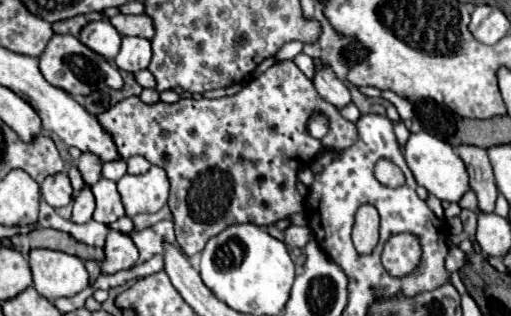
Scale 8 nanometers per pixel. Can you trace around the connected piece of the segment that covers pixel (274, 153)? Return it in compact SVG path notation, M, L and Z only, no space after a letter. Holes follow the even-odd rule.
M281 61L273 65L231 97L199 101L187 97L177 103L145 103L141 97L133 95L95 115L95 119L111 135L123 159L141 155L149 163L155 163L167 171L171 183L169 209L173 213L177 245L187 257L201 253L205 243L229 225L255 223L259 227L269 227L281 219L301 213L305 205L303 197L295 189L299 171L311 167L323 151L347 149L359 137L357 127L343 119L339 109L317 93L315 85L299 71L293 61ZM317 109L323 111L331 121L329 133L323 139L315 139L307 133L307 119Z

